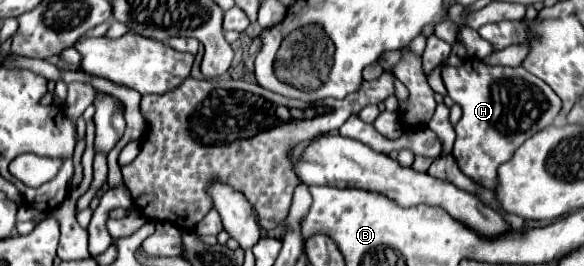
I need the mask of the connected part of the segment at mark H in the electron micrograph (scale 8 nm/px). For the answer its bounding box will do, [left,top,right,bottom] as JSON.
[442,58,560,190]

